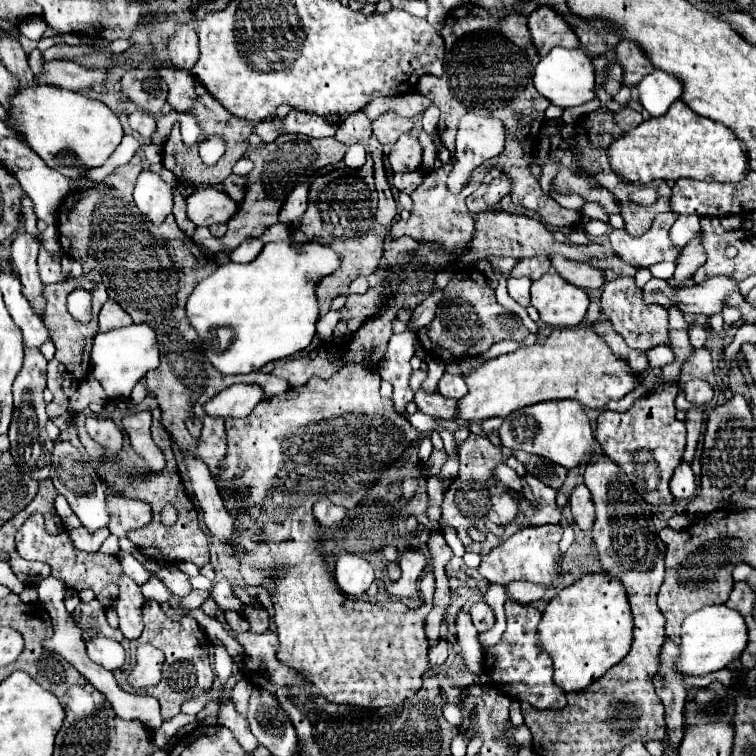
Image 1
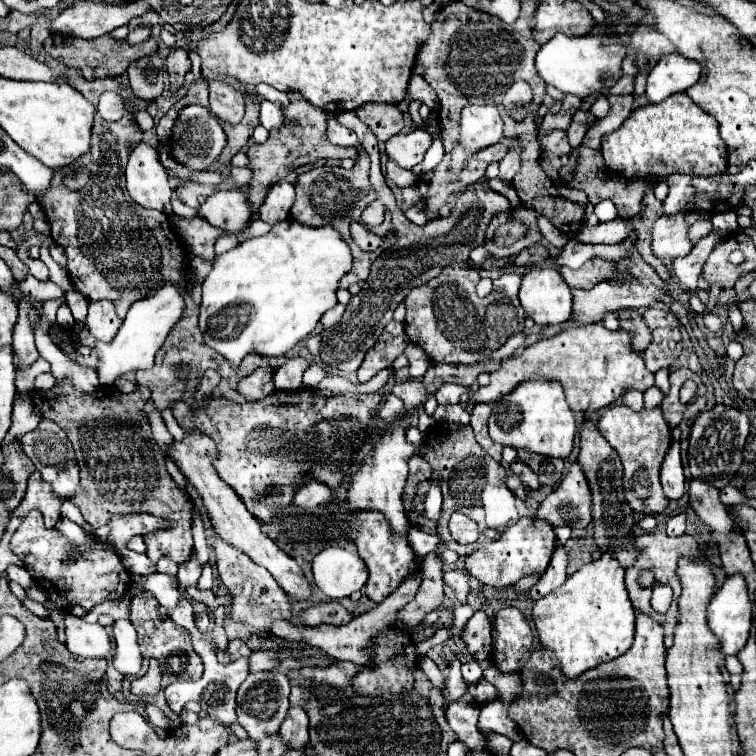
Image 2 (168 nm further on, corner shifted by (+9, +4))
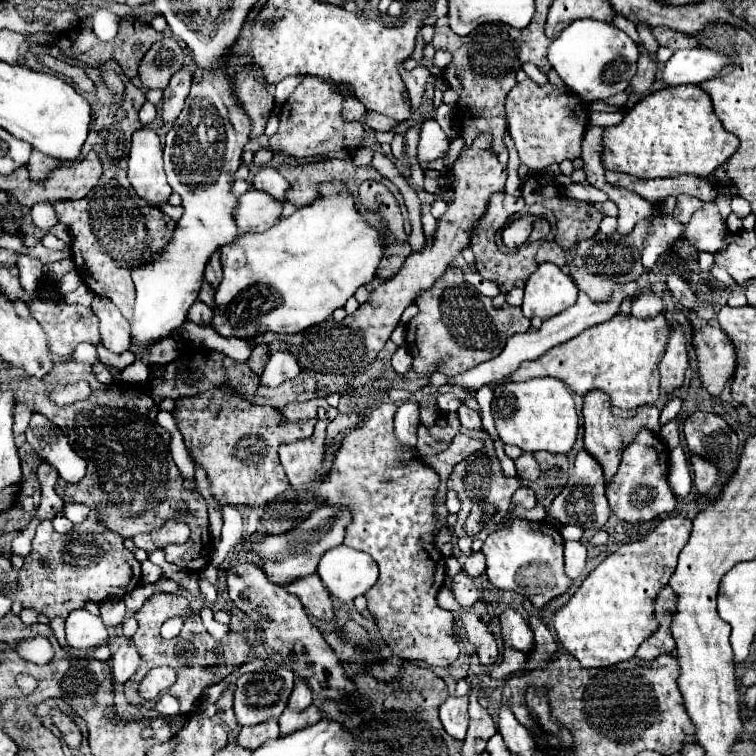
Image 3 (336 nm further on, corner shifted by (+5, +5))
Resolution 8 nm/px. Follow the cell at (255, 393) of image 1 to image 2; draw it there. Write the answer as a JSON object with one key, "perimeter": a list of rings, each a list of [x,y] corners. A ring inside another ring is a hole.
{"perimeter":[[[273,367],[271,369],[257,369],[251,375],[239,379],[237,393],[249,401],[265,399],[275,387],[273,387]]]}

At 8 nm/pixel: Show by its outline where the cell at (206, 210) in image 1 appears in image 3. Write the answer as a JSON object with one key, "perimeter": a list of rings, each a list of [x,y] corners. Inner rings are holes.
{"perimeter":[[[249,190],[239,196],[237,206],[237,226],[243,232],[265,232],[277,224],[283,212],[283,202],[257,190]]]}

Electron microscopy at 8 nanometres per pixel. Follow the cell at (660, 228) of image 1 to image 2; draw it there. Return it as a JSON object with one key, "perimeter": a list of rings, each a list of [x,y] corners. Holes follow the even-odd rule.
{"perimeter":[[[683,213],[657,217],[651,229],[653,255],[659,257],[661,261],[685,257],[693,249],[693,245],[687,239],[687,229],[689,227],[683,219]]]}

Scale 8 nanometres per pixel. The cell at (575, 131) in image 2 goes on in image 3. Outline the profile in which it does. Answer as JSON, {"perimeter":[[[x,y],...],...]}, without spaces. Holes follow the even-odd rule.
{"perimeter":[[[591,112],[591,116],[589,116],[589,124],[591,124],[591,126],[607,128],[607,126],[615,126],[615,124],[619,124],[621,118],[623,118],[621,112],[613,112],[613,114],[607,114],[607,112]]]}

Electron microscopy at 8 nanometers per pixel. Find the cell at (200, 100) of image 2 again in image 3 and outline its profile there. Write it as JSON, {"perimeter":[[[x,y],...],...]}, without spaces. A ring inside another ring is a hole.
{"perimeter":[[[251,70],[235,74],[235,94],[241,98],[245,112],[251,118],[251,138],[259,138],[265,130],[267,118],[273,110],[273,96],[267,92],[267,86],[255,78]]]}

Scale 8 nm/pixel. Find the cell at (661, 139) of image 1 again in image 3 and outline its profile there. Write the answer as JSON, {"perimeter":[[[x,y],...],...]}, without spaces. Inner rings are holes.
{"perimeter":[[[683,84],[647,94],[619,124],[603,128],[601,164],[605,170],[627,172],[643,180],[681,174],[707,178],[717,166],[727,162],[737,148],[739,138],[721,126],[709,94],[697,84]]]}

